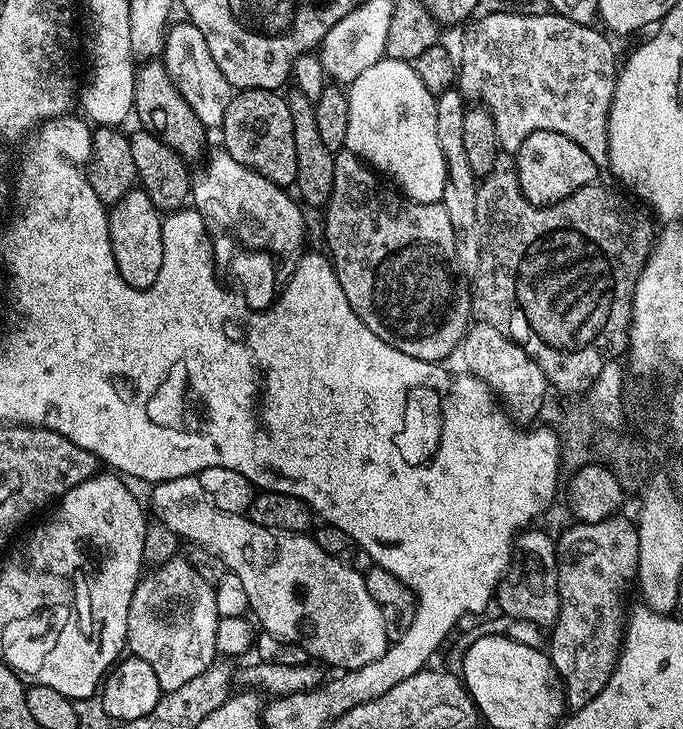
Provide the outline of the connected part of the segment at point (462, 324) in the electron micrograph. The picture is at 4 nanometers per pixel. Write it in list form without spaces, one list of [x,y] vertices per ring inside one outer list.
[[[341,150],[335,158],[334,190],[323,209],[323,243],[328,244],[326,255],[332,262],[338,286],[342,286],[342,294],[346,294],[346,302],[350,302],[365,326],[374,330],[382,342],[394,346],[394,350],[402,350],[410,358],[444,362],[455,348],[457,351],[463,345],[474,316],[472,293],[460,285],[462,273],[454,250],[454,226],[450,226],[446,206],[443,202],[416,203],[399,191],[388,189],[385,181],[353,152]]]

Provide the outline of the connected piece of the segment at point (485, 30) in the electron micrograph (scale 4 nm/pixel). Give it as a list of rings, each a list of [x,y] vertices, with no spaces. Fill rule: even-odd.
[[[488,10],[486,11],[488,13],[480,21],[477,19],[471,25],[473,28],[469,30],[468,37],[465,38],[464,45],[460,48],[460,56],[458,52],[458,87],[460,91],[464,93],[469,101],[479,102],[490,110],[490,114],[494,118],[494,126],[498,130],[498,142],[505,153],[516,153],[522,146],[522,142],[526,142],[526,138],[530,138],[530,134],[534,134],[538,130],[554,130],[558,134],[566,134],[566,138],[571,138],[574,142],[578,142],[578,146],[582,146],[582,150],[586,150],[586,154],[590,154],[590,158],[594,158],[597,166],[607,165],[608,111],[614,98],[618,75],[618,60],[616,64],[616,52],[612,49],[611,42],[607,40],[609,37],[599,27],[592,24],[574,22],[570,18],[559,16],[559,14],[551,10],[543,10],[544,12],[500,11]]]

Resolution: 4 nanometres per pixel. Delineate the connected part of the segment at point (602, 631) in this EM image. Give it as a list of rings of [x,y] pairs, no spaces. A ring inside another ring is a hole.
[[[624,514],[606,518],[602,522],[581,524],[572,522],[556,540],[558,558],[558,598],[560,613],[550,629],[550,655],[556,673],[564,686],[564,702],[569,709],[586,706],[606,686],[620,656],[620,641],[626,627],[626,607],[620,597],[624,583],[635,581],[638,566],[638,530]]]

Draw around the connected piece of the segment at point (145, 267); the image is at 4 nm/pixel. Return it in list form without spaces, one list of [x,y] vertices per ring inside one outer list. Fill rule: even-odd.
[[[132,188],[118,203],[111,205],[108,229],[118,274],[122,274],[122,278],[132,288],[154,286],[164,261],[164,225],[162,213],[154,206],[154,202],[150,202],[143,188]]]

